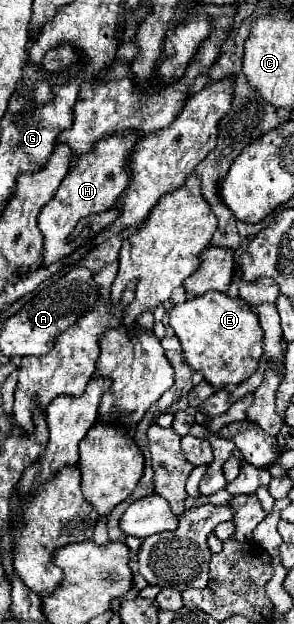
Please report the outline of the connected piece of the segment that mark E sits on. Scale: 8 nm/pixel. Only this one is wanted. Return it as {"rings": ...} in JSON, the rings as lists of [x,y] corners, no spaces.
{"rings":[[[208,291],[190,301],[176,303],[170,311],[170,327],[184,349],[188,365],[200,371],[214,387],[238,385],[260,365],[264,333],[258,317],[242,299],[232,299],[220,291]]]}

